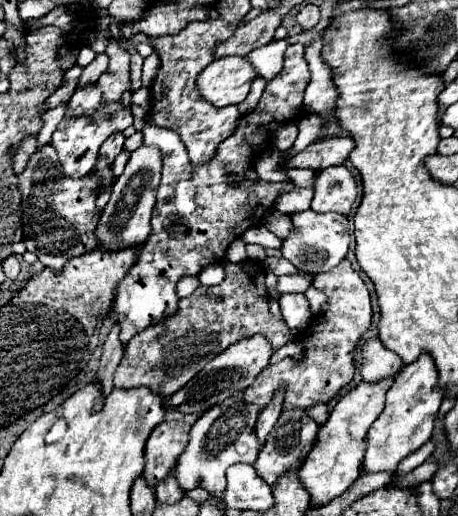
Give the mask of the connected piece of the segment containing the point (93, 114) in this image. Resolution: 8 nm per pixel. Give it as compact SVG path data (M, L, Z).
M93 84L87 88L75 90L75 94L69 100L67 116L53 132L53 148L59 154L63 174L69 178L83 178L83 176L91 174L95 160L99 156L99 148L105 142L105 138L109 138L109 134L113 134L113 132L123 132L131 124L133 124L131 112L121 102L103 106L101 94L95 90Z

